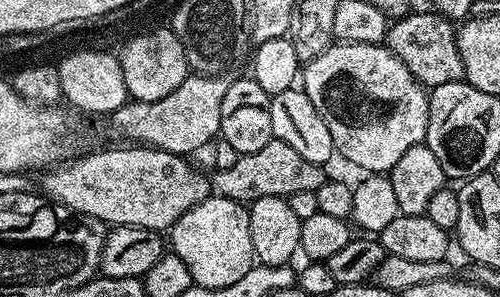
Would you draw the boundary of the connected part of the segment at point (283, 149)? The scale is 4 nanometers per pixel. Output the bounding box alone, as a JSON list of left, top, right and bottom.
[210,137,325,205]

